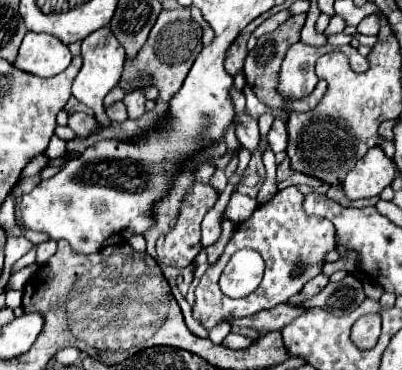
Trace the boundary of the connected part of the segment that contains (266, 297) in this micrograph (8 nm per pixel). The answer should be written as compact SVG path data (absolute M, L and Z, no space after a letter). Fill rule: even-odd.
M287 187L279 191L269 203L259 205L253 215L239 223L235 229L235 235L229 239L225 253L221 259L211 265L205 275L201 277L197 291L195 291L195 305L193 315L195 319L203 321L207 327L213 327L229 317L249 317L263 309L273 309L279 303L287 303L289 297L297 295L307 281L311 281L315 275L321 273L325 265L325 255L335 249L335 227L327 219L319 217L307 217L303 211L303 199L305 195L297 187ZM241 247L255 247L263 261L265 261L265 275L257 291L243 299L231 299L221 293L219 289L219 275L221 269L227 265L231 255Z

